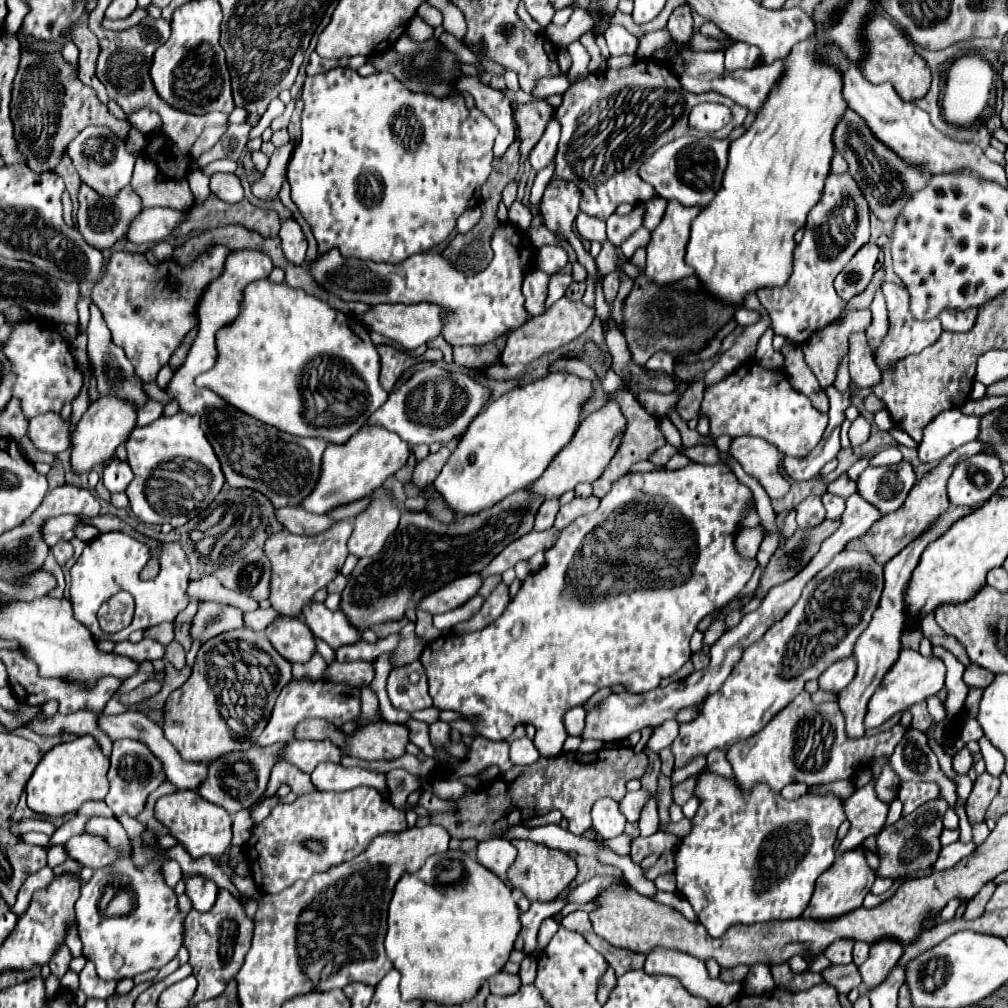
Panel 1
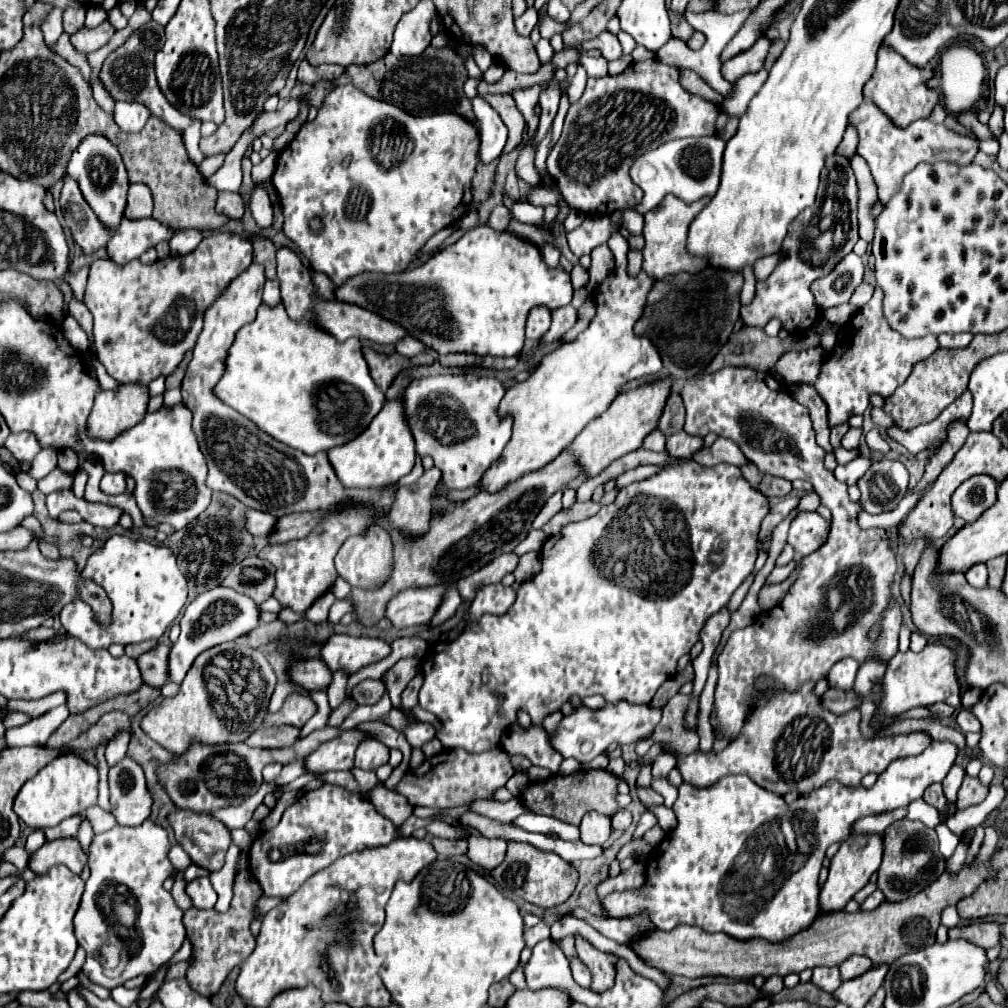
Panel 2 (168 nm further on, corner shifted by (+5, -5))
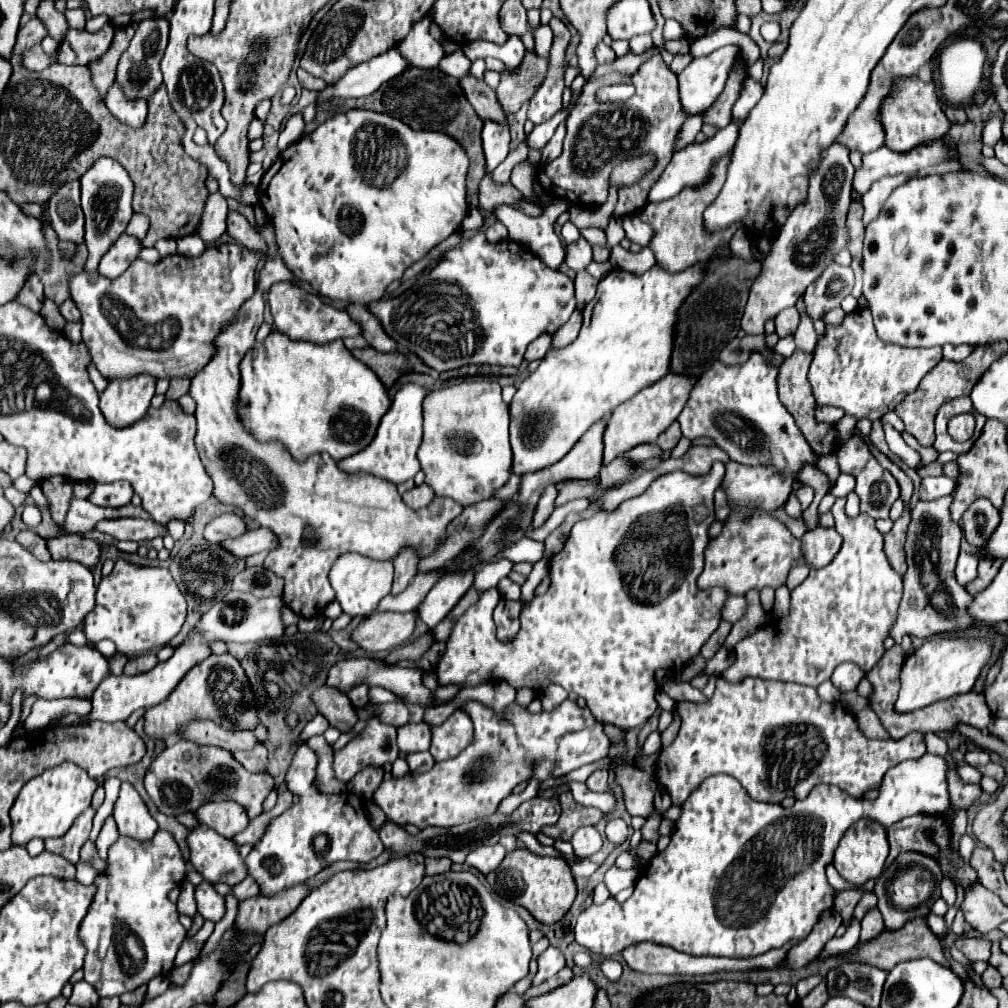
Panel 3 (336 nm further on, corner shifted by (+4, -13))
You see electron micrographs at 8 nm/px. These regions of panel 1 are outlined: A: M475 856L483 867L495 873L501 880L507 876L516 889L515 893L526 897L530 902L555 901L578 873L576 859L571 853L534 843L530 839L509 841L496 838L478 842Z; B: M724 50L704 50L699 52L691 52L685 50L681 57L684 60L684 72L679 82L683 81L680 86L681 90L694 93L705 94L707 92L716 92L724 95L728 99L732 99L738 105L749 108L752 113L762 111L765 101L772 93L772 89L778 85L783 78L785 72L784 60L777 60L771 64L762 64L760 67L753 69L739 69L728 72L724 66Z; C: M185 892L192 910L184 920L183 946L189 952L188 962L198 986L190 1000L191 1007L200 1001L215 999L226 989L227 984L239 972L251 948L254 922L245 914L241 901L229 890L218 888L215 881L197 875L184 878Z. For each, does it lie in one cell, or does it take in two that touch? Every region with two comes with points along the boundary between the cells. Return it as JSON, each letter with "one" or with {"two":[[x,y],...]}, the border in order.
{"A":{"two":[[512,841],[517,854],[506,875]]},"B":"one","C":{"two":[[219,888],[216,899],[210,909],[205,912],[192,910]]}}

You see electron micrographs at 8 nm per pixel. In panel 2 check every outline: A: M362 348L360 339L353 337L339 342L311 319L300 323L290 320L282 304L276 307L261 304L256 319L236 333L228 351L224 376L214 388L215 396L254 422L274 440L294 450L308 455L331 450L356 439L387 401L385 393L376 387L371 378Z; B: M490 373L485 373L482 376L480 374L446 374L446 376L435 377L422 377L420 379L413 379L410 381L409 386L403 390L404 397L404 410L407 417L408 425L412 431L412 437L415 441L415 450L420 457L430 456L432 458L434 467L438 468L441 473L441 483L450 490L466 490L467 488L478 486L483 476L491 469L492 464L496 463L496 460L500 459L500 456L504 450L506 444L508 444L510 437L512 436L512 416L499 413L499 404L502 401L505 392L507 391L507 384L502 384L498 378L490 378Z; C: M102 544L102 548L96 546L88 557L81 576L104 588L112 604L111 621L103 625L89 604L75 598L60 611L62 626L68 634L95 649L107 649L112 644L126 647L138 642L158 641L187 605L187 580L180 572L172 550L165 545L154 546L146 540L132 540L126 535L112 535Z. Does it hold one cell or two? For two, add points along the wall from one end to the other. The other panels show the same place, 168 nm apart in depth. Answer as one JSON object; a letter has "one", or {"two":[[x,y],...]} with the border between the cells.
{"A":"one","B":"one","C":"one"}

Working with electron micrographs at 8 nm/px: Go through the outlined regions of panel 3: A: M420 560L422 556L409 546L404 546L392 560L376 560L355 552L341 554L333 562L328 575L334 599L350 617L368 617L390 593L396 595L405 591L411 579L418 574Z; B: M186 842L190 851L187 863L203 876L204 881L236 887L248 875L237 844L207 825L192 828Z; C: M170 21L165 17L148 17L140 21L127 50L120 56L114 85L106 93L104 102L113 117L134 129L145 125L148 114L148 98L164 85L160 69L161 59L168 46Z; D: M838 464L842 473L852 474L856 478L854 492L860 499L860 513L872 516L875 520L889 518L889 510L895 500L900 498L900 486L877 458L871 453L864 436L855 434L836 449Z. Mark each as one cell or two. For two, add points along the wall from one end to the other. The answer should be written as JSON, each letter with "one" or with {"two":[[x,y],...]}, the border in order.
{"A":{"two":[[392,560],[393,578],[391,592]]},"B":"one","C":{"two":[[115,83],[129,99],[144,98],[147,101]]},"D":"one"}

